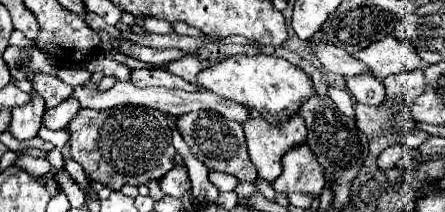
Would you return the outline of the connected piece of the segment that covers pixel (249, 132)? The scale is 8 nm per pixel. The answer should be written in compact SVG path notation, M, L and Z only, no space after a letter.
M250 109L250 119L242 123L246 135L246 147L250 153L250 161L258 169L258 177L274 183L274 179L282 173L280 159L282 155L306 141L306 127L300 113L296 113L284 127L272 127L272 123L264 123L258 111Z

